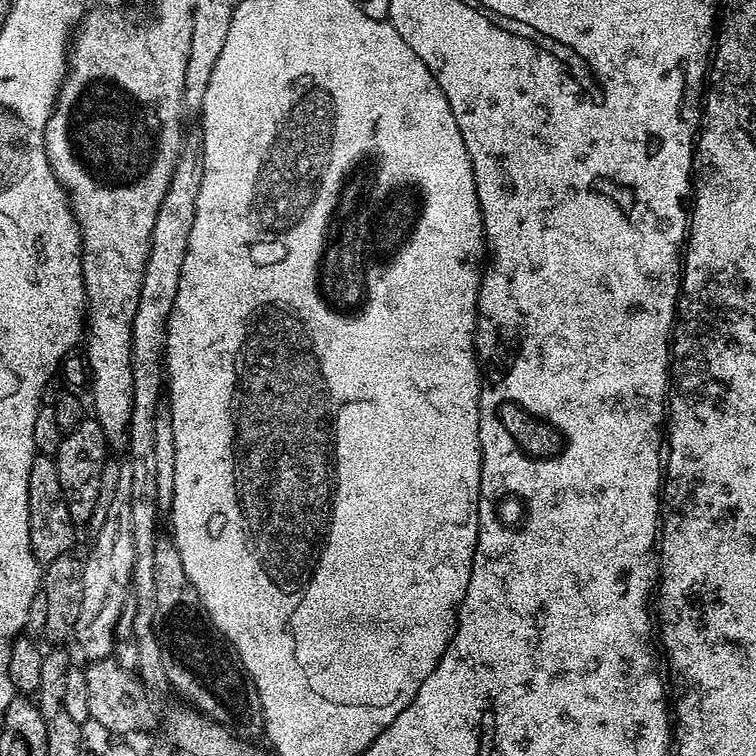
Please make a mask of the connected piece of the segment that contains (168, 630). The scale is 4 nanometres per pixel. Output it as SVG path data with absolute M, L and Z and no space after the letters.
M164 534L157 539L154 546L154 634L158 638L158 650L162 654L162 670L166 670L171 691L176 691L177 697L183 698L197 712L204 713L209 720L225 726L237 726L239 735L244 738L256 738L265 731L264 713L260 711L260 699L256 687L248 678L244 665L236 654L235 648L221 636L220 632L208 619L208 611L200 601L198 590L190 582L186 574L186 566L182 566L182 554L178 554L178 546L171 535Z

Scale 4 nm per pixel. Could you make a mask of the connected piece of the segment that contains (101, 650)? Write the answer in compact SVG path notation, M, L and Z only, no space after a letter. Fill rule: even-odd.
M124 466L118 478L118 488L114 492L114 499L107 507L105 522L94 533L92 549L88 557L83 557L84 573L82 574L82 606L78 613L78 620L74 631L74 640L80 643L84 651L85 661L106 660L113 655L116 647L116 627L118 618L122 614L124 605L130 600L130 585L134 570L134 537L130 534L130 470Z

